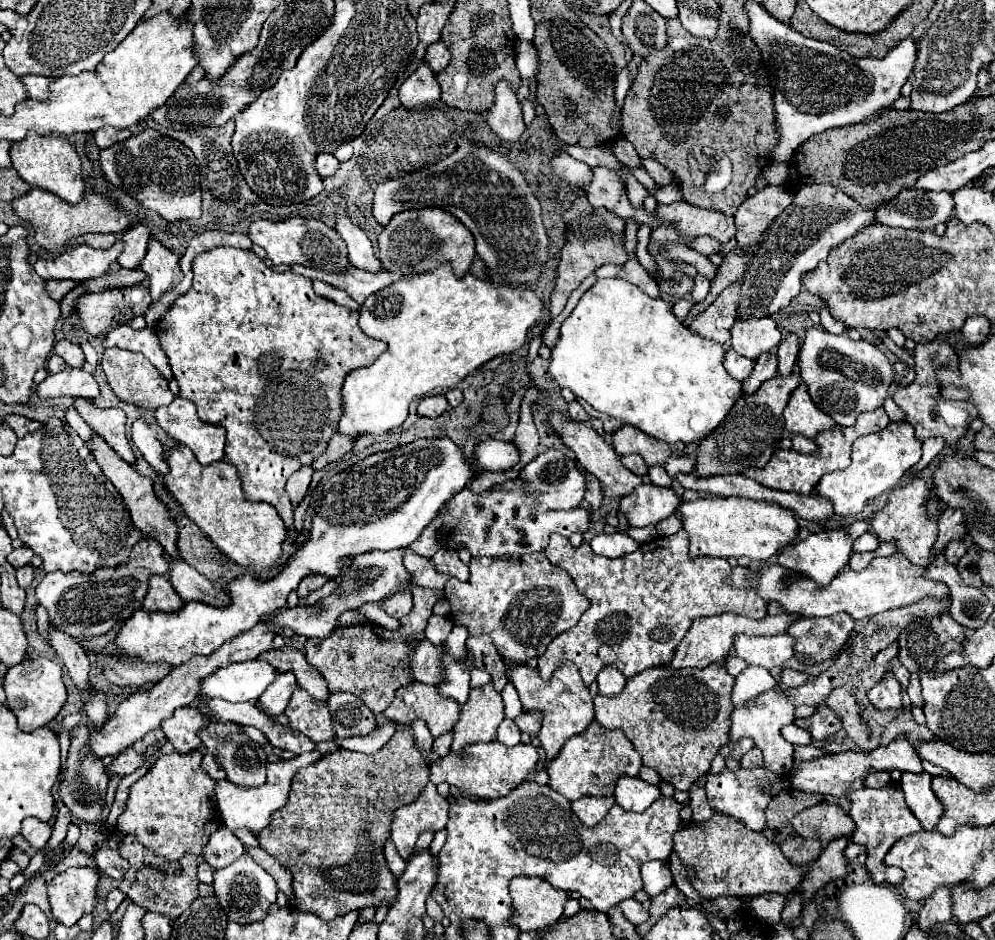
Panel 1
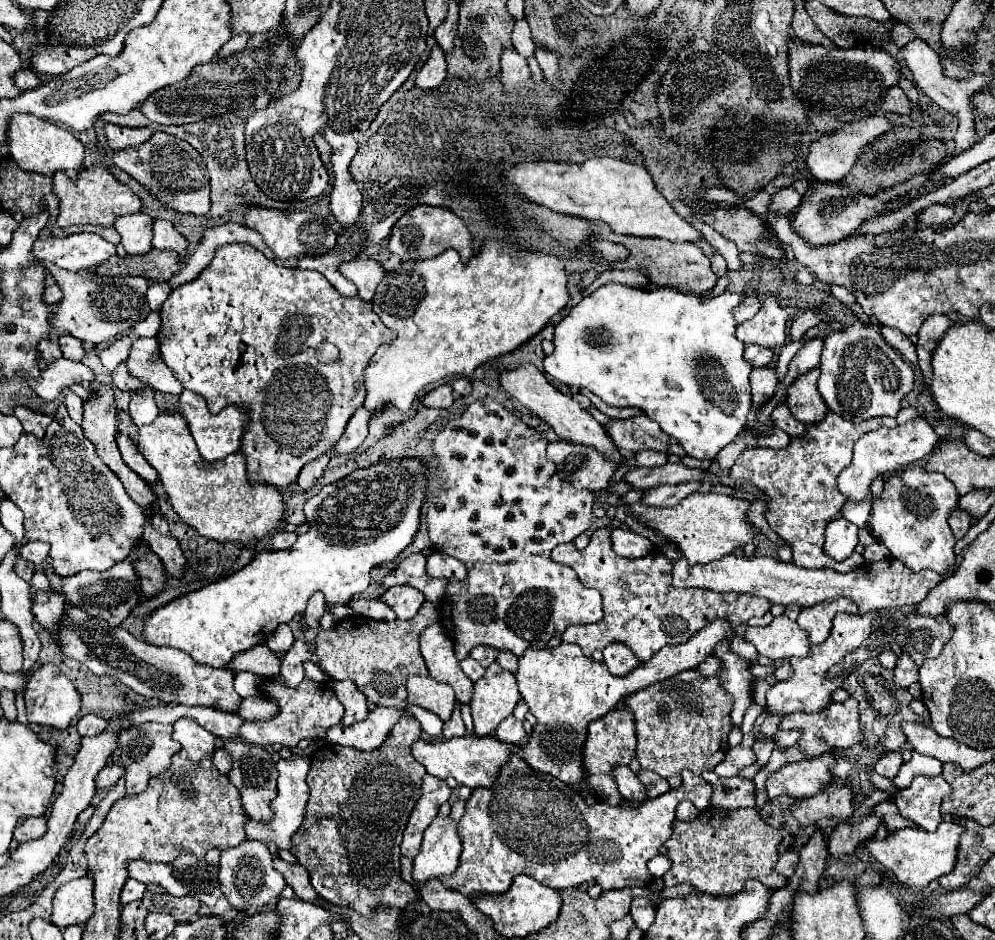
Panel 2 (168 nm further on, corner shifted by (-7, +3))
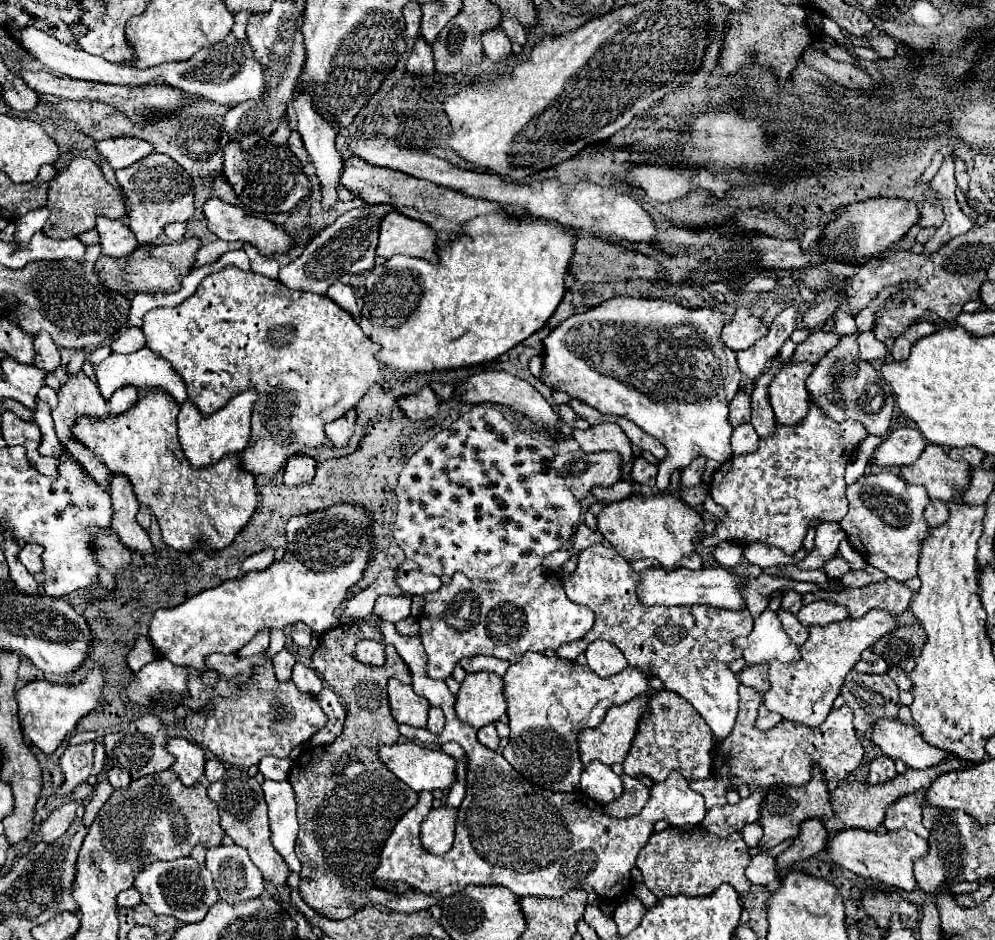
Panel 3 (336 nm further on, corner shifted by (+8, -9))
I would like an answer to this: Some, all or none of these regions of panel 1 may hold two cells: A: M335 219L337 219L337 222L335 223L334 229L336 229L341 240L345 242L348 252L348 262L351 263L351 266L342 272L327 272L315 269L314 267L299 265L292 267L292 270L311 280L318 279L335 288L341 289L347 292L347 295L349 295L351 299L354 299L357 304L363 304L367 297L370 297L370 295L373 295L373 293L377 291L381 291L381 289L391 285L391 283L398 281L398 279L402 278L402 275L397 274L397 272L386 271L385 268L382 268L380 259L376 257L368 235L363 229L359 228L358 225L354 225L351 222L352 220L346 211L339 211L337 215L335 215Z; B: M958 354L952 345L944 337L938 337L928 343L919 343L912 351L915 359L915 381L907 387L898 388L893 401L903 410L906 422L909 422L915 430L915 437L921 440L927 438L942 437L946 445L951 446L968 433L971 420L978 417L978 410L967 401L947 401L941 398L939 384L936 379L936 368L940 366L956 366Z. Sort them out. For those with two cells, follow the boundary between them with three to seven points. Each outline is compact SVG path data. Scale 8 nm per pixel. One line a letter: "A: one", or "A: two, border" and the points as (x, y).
A: two, border (351, 265), (371, 271), (381, 269)
B: one

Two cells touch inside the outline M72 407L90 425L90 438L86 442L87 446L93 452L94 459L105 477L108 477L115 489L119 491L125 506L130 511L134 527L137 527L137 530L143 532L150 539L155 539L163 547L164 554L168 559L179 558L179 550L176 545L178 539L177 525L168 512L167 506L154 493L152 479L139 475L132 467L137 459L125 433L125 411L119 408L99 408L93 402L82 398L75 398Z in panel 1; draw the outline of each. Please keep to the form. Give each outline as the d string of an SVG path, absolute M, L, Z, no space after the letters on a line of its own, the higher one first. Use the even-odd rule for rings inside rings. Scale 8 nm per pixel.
M75 398L72 407L79 412L90 428L105 439L123 461L131 466L135 465L137 459L125 433L126 416L123 409L99 408L93 402L82 398Z
M90 428L90 438L86 443L93 452L94 459L105 474L105 477L108 477L115 489L119 491L125 506L130 511L134 527L137 527L137 530L143 532L150 539L155 539L163 547L164 554L166 554L168 559L179 558L179 550L176 545L178 539L177 525L175 525L172 516L168 512L167 506L154 493L152 479L139 475L134 467L123 461L120 455L93 428Z

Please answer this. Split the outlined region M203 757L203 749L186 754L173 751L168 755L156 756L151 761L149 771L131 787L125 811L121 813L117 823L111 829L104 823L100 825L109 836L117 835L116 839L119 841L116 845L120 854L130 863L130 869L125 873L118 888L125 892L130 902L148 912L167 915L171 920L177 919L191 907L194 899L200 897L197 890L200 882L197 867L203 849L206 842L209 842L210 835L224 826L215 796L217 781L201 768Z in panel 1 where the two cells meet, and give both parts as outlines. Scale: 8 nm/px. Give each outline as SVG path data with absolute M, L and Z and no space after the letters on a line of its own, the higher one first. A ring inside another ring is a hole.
M203 749L186 754L173 751L168 755L156 756L151 761L149 771L131 787L125 811L121 813L117 823L111 829L101 823L101 829L111 837L111 834L117 835L117 840L133 835L149 851L172 862L177 862L188 854L201 857L210 835L224 826L215 796L217 781L201 768L203 757Z
M133 835L119 839L116 845L122 857L130 863L130 869L125 873L118 887L125 892L130 902L143 907L148 912L167 915L171 920L175 920L191 907L194 899L200 897L197 890L200 882L197 873L200 856L188 854L177 862L172 862L149 851Z

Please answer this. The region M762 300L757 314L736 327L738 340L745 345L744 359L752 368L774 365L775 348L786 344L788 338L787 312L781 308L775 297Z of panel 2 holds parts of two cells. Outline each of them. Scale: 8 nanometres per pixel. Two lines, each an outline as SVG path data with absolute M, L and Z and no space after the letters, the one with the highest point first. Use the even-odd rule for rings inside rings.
M775 297L769 298L772 300L762 300L760 310L753 318L737 325L736 336L742 344L775 350L787 343L787 312Z
M745 345L744 359L752 368L763 368L774 365L776 361L775 350L770 348L756 347L755 345Z

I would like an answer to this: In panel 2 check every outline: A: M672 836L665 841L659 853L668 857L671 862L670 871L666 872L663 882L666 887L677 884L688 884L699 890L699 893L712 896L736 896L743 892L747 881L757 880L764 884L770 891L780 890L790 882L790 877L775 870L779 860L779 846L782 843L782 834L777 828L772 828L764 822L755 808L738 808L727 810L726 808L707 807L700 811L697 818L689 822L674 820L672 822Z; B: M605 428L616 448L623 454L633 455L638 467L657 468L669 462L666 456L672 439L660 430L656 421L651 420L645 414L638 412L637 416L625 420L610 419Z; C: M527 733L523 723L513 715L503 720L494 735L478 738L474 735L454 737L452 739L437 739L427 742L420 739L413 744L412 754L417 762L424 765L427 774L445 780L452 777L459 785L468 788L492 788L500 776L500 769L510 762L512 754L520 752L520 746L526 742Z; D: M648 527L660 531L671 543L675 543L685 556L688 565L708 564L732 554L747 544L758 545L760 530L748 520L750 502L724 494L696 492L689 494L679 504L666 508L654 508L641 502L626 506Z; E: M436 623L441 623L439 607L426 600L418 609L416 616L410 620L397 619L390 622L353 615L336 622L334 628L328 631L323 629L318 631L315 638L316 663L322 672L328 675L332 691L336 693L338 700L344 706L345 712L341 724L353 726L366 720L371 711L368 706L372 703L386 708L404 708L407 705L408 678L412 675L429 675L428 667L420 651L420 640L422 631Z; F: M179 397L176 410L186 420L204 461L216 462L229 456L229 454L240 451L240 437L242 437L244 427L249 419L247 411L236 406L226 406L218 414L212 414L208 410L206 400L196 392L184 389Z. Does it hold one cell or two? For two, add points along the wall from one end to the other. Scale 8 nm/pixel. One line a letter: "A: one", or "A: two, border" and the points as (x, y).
A: one
B: two, border (666, 453), (655, 449), (642, 449), (632, 454)
C: two, border (494, 735), (509, 743), (516, 743), (519, 746)
D: one
E: two, border (330, 680), (350, 678), (369, 703)
F: one

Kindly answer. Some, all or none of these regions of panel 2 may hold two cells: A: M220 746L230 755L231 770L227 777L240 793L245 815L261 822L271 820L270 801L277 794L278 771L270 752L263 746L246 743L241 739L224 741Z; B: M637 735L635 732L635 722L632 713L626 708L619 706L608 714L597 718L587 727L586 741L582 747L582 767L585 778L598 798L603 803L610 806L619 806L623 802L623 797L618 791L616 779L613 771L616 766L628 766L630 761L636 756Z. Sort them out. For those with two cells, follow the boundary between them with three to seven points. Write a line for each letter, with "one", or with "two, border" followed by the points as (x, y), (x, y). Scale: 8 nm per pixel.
A: one
B: one

